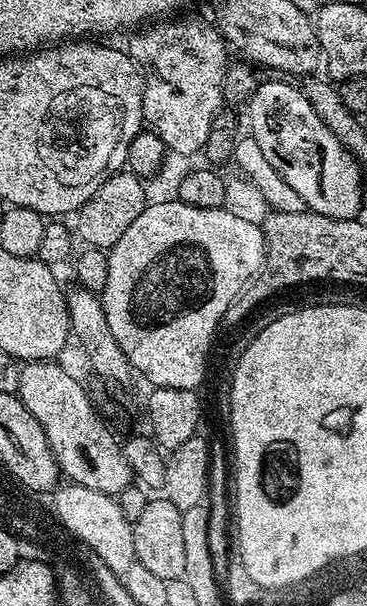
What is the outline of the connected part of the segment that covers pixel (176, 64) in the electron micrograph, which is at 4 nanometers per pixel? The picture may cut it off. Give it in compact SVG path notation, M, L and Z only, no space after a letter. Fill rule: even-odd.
M184 17L181 21L172 21L176 19L156 19L151 23L145 24L143 27L137 28L131 34L128 45L126 44L126 52L137 65L140 66L140 71L144 75L144 119L147 128L151 132L156 133L162 139L165 150L172 150L174 152L190 153L204 148L206 143L206 135L210 135L210 123L214 123L214 119L222 112L222 106L225 104L224 100L224 76L230 64L229 46L226 44L223 37L220 35L220 30L216 28L215 24L204 21L195 21L192 17Z

